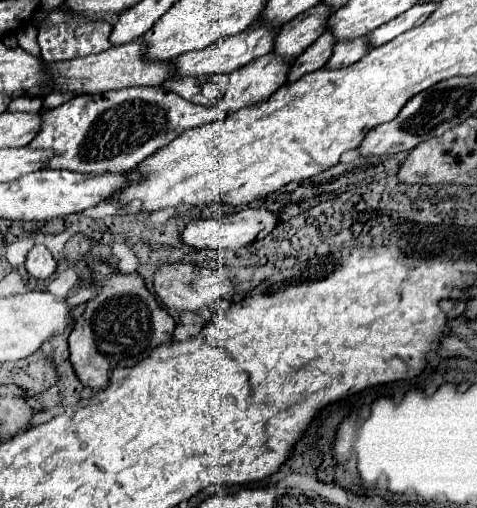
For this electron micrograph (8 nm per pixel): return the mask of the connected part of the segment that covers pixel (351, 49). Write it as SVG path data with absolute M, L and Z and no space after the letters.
M361 36L357 40L341 40L335 44L335 52L327 62L327 68L343 68L357 60L361 60L369 52L369 36Z

